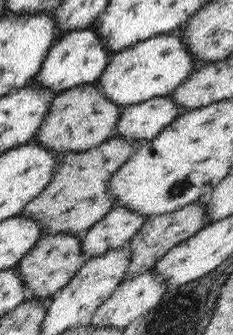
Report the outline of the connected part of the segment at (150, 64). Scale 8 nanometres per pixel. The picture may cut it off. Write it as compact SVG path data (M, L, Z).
M182 28L178 31L161 33L125 47L111 56L109 66L96 81L103 93L115 103L125 107L149 100L154 96L169 95L179 84L185 82L201 66L183 39Z

